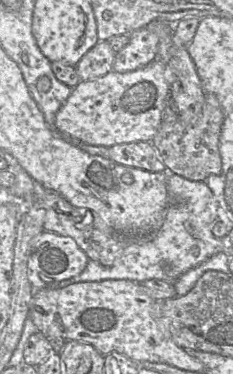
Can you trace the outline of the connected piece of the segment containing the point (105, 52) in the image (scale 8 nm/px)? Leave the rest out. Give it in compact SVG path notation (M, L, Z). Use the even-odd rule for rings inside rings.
M99 40L77 62L75 69L81 80L91 80L112 71L115 52L106 41Z

